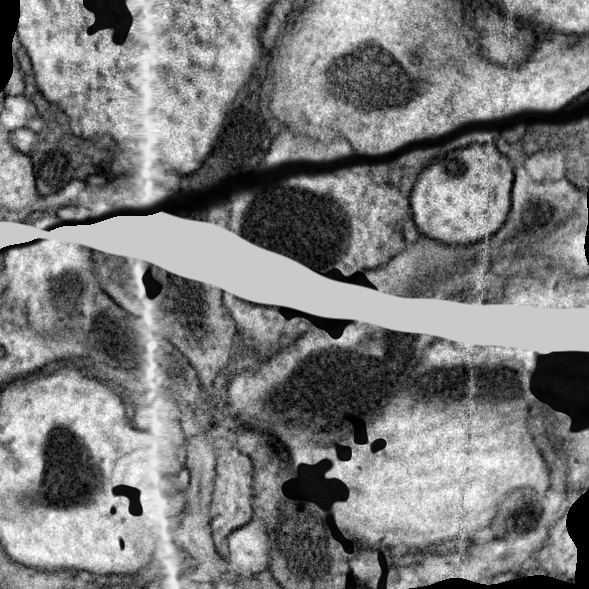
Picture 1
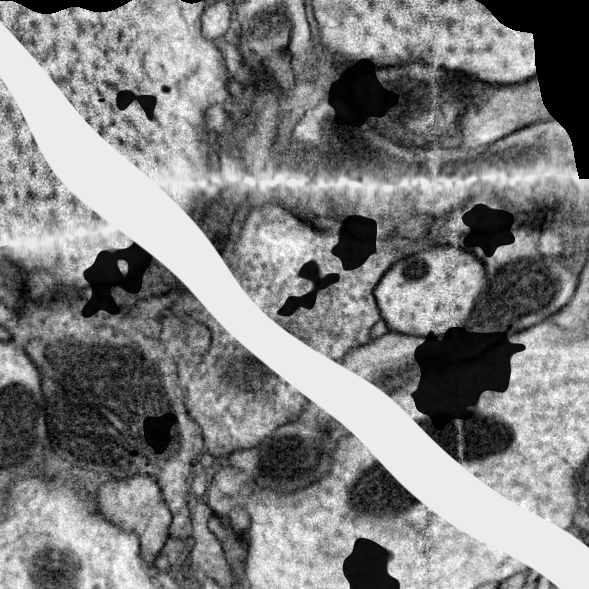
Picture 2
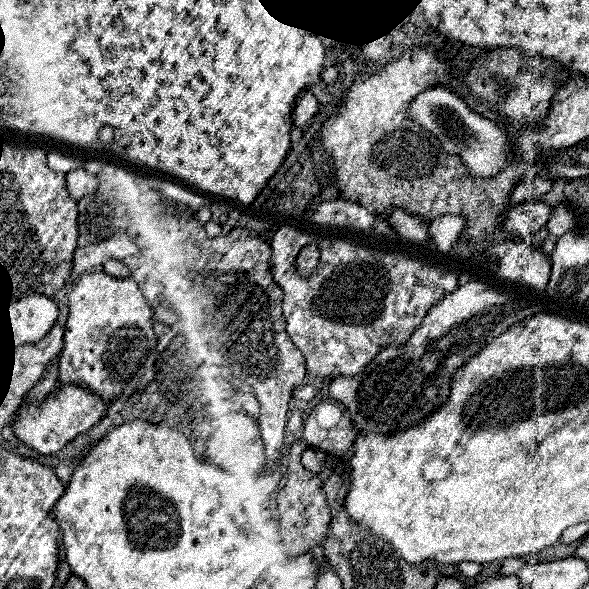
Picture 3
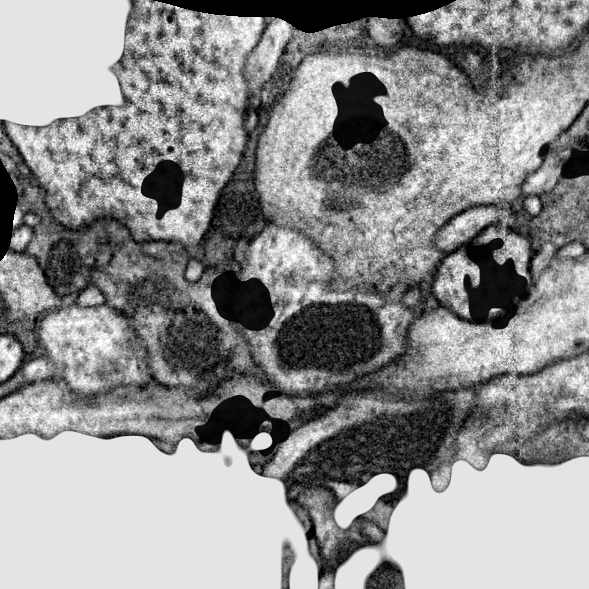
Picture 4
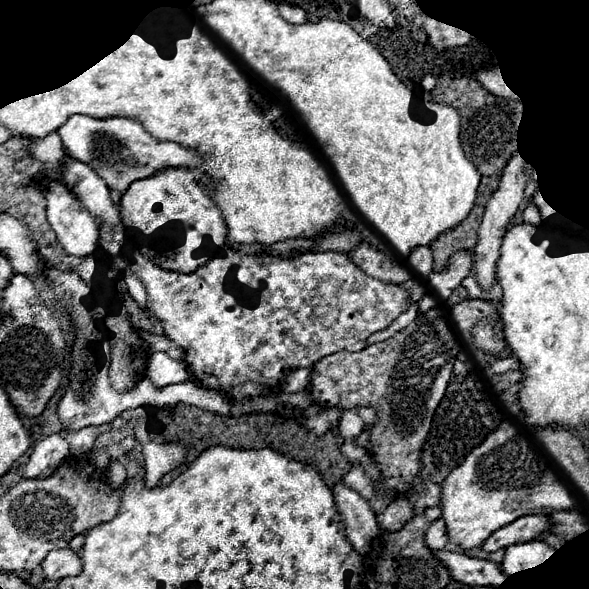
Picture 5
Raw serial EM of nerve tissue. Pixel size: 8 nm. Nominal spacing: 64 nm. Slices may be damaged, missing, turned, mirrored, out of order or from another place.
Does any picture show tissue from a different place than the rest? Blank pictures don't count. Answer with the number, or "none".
none

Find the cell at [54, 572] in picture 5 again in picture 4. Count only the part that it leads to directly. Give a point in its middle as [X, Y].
[261, 65]

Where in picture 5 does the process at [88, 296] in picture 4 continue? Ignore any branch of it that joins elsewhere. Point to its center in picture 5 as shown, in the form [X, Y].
[435, 538]

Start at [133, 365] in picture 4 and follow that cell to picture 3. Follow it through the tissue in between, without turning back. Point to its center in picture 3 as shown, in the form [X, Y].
[107, 344]

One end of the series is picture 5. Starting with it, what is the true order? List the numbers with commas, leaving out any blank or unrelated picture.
5, 2, 3, 1, 4

